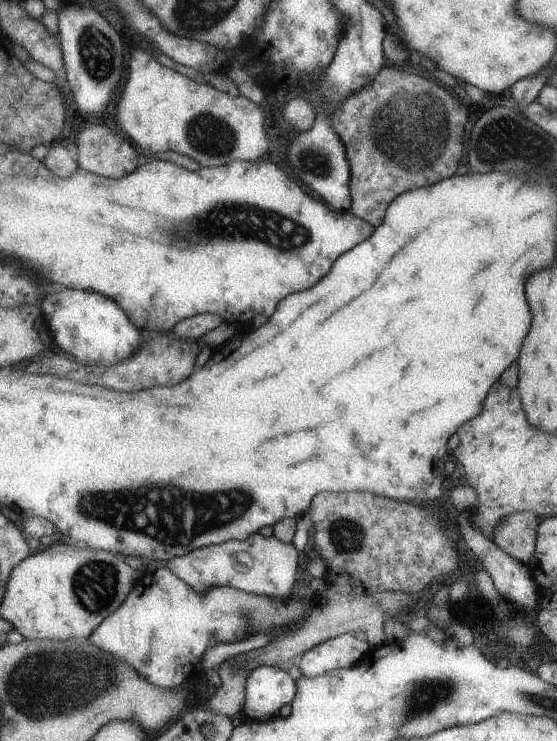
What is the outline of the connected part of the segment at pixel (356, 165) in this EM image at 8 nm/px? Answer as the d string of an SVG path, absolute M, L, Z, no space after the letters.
M381 66L369 84L349 94L341 104L337 104L337 108L331 110L329 116L350 163L350 204L357 218L367 220L373 227L385 220L386 209L394 198L451 176L463 152L463 128L467 120L465 106L441 86L417 74L405 74L393 66Z

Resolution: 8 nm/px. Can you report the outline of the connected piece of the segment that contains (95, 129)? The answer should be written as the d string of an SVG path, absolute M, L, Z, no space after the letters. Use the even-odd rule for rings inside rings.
M89 123L85 128L77 130L74 137L75 152L77 155L77 166L85 172L93 172L105 178L119 178L127 176L137 168L138 149L128 140L127 137L111 132L104 124Z

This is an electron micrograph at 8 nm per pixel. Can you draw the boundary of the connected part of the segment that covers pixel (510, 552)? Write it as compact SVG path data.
M531 512L507 514L493 530L492 540L513 560L527 564L533 556L539 519Z

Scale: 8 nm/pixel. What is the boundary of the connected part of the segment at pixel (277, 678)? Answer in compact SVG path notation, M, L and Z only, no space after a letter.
M259 665L245 680L242 719L261 722L277 716L277 710L295 696L295 682L287 672L275 666Z

